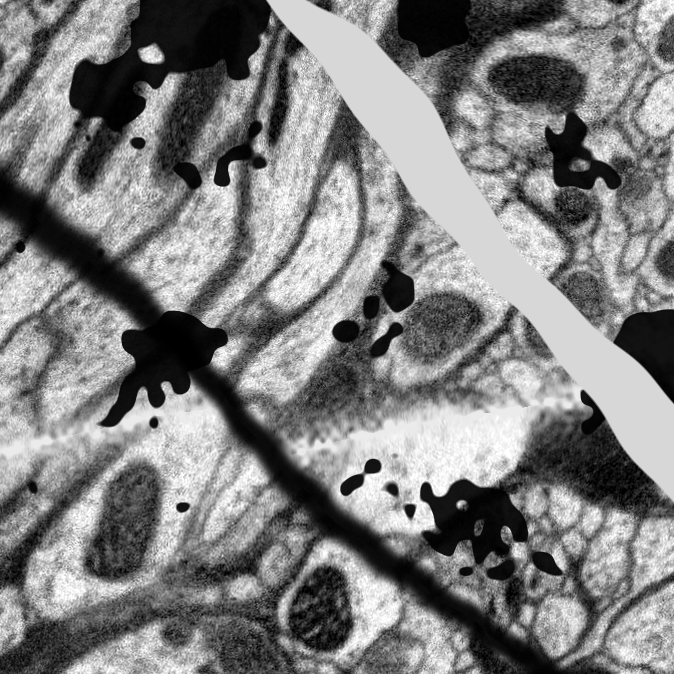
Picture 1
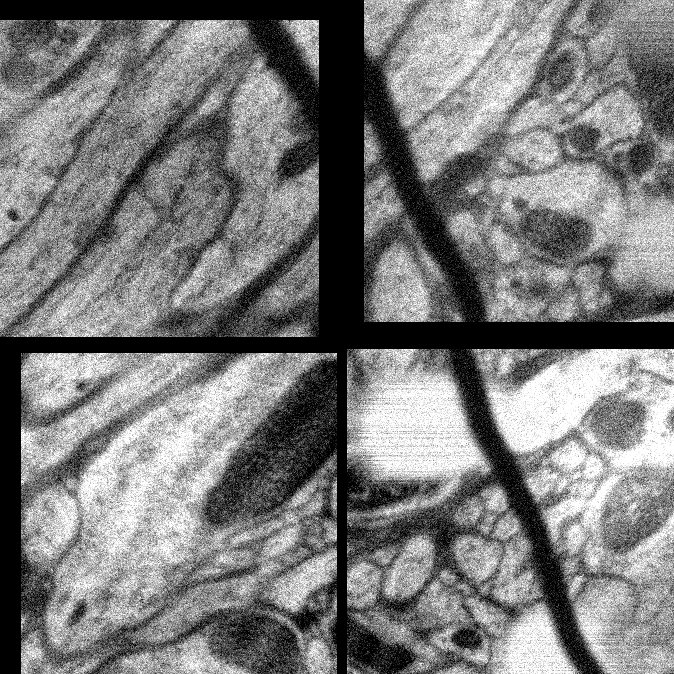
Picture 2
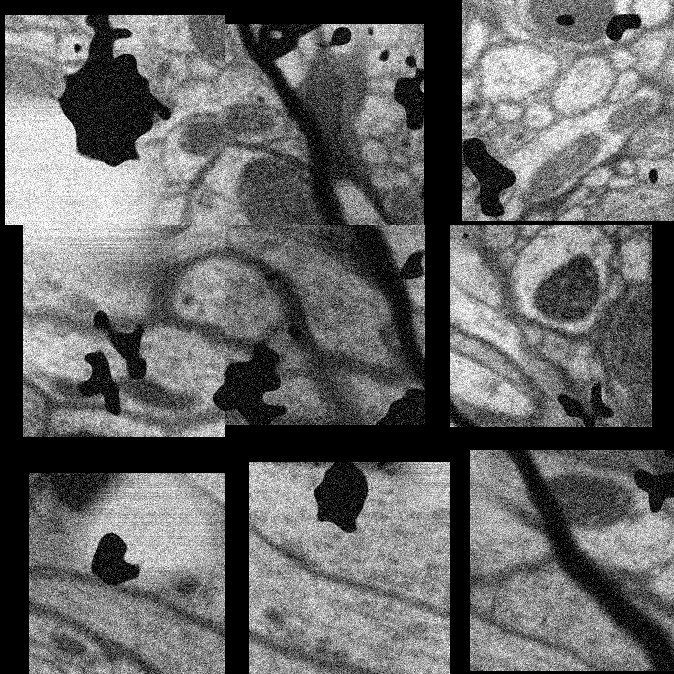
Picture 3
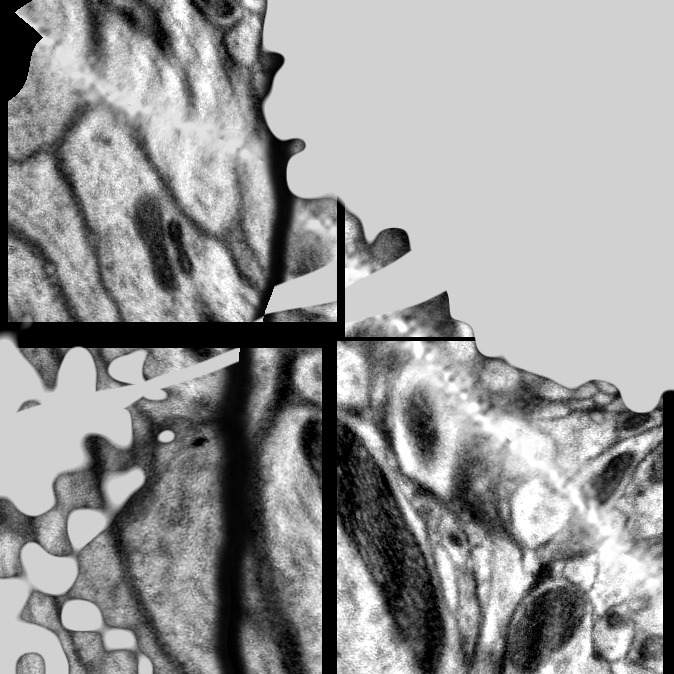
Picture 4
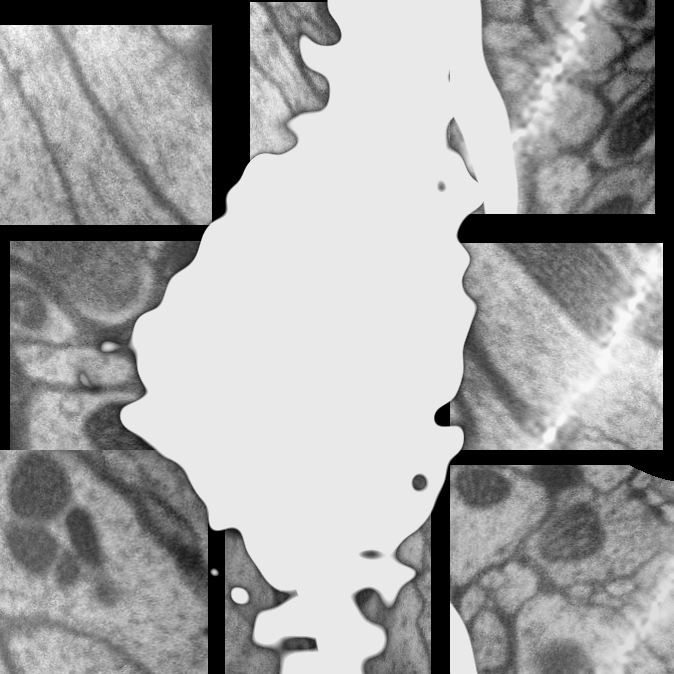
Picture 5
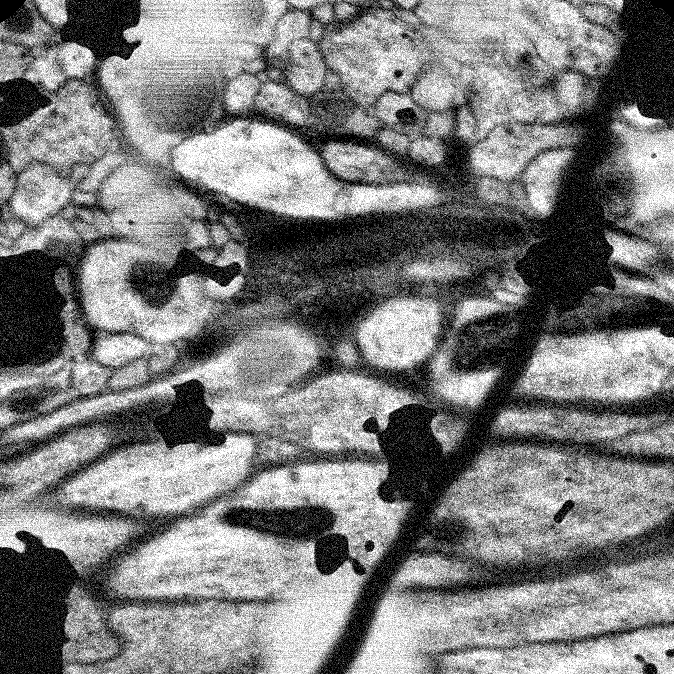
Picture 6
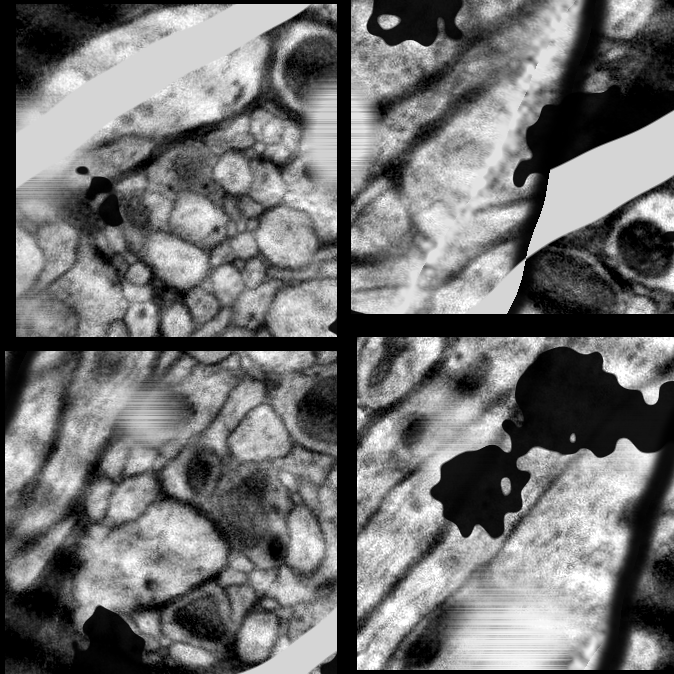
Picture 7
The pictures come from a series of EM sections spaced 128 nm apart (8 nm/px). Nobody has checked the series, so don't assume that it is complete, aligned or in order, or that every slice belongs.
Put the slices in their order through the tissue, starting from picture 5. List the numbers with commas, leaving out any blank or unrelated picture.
5, 2, 4, 6, 7, 1, 3

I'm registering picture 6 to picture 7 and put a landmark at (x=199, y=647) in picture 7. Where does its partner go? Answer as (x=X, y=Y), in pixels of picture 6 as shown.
(x=185, y=199)

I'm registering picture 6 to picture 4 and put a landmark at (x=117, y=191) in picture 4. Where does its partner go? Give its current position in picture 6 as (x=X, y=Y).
(x=161, y=565)

